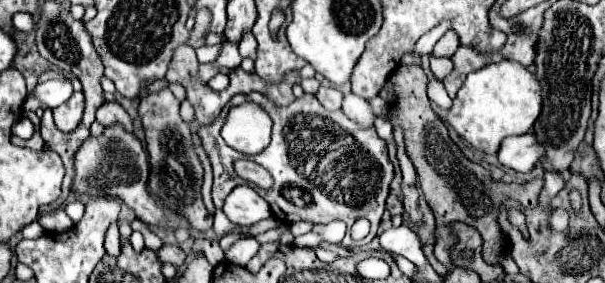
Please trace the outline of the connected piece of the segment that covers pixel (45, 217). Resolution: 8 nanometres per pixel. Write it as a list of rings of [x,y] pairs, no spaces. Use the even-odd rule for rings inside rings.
[[[62,208],[48,212],[48,214],[40,214],[38,222],[46,232],[66,232],[74,226],[74,222],[66,216],[66,212]]]

